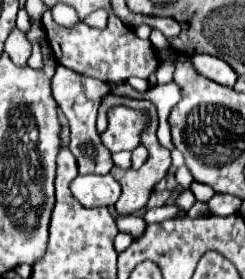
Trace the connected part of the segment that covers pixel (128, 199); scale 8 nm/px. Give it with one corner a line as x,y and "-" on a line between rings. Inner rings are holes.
106,94
102,98
102,104
100,104
100,110
98,110
98,132
102,132
106,128
106,110
110,106
128,106
137,110
148,110
150,112
150,124
148,128
144,130
144,136
142,136
142,146
148,150
148,160
144,162
144,166
140,170
124,170
118,166
114,166
110,171
110,174
119,182
122,187
122,192
118,202
116,202
116,212
126,216
126,214
136,214
138,210
142,210
150,198
150,192
154,188
154,184
158,180
162,180
166,176
166,170
170,166
170,150
164,150
160,144
158,144
158,138
156,138
156,128
158,128
158,114
154,104
150,104
147,100
132,100
122,96
114,94
-
124,175
124,176
123,176

